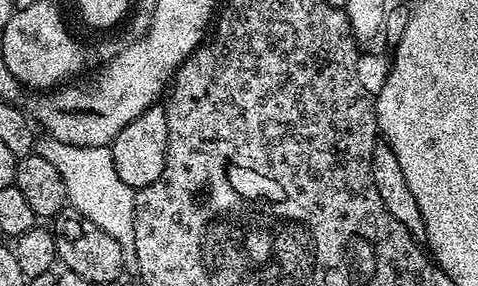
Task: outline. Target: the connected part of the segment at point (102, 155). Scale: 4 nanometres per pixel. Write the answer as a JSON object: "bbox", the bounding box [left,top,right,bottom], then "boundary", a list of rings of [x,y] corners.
{"bbox":[34,134,136,261],"boundary":[[[43,134],[35,141],[34,155],[46,158],[65,178],[67,202],[76,208],[89,222],[101,226],[105,234],[109,234],[121,246],[124,259],[134,261],[135,239],[133,238],[133,218],[135,217],[136,189],[125,186],[121,178],[117,178],[117,166],[113,166],[113,154],[106,144],[101,146],[73,146],[65,142],[57,142],[57,138]]]}

